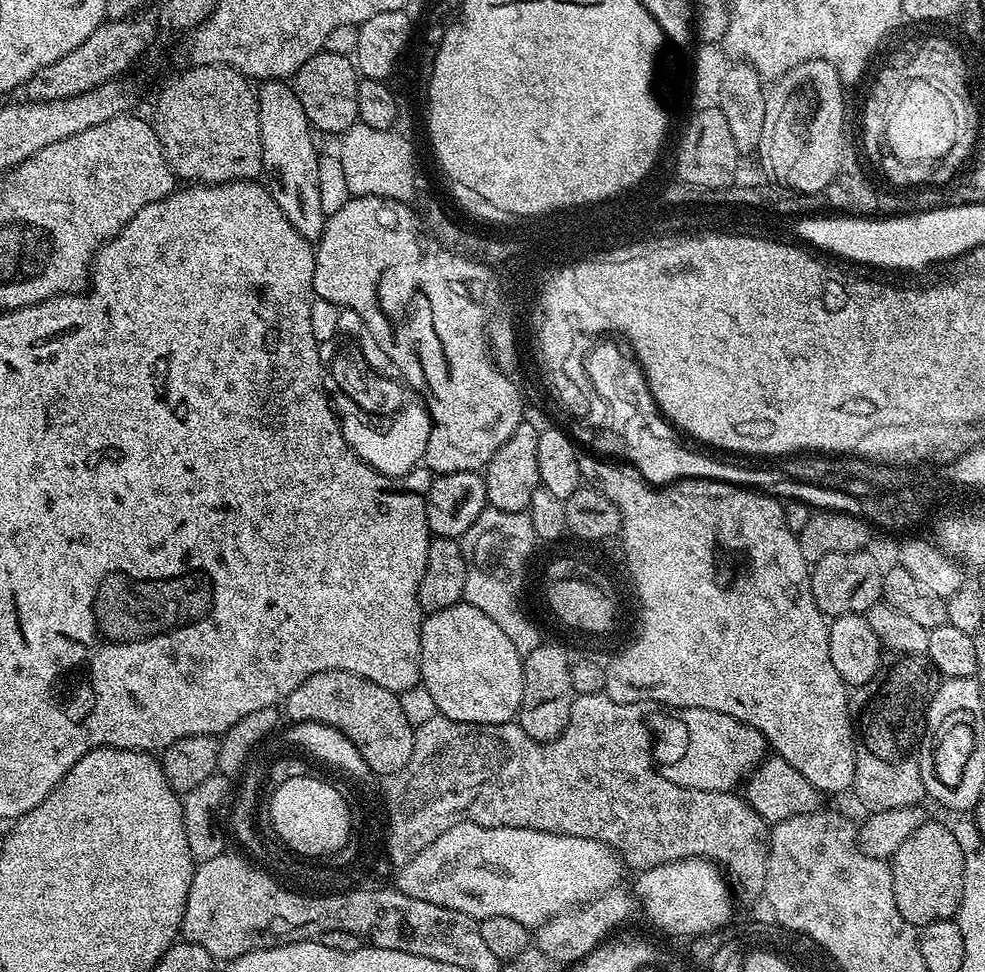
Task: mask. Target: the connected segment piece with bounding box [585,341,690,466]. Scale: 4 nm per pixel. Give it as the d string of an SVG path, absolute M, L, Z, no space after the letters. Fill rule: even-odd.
M603 341L599 347L591 349L585 357L588 379L595 382L595 395L600 396L610 412L613 430L623 442L621 457L626 459L627 463L633 466L636 462L636 456L632 456L632 444L676 444L680 452L687 452L690 449L690 446L681 440L677 429L659 414L656 400L649 390L638 360L622 358L622 372L610 372L612 360L620 362L620 349L615 341Z

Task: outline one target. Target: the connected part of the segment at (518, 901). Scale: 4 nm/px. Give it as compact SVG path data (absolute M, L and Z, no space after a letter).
M455 824L450 826L450 830L446 830L446 834L434 838L434 842L430 842L430 846L426 850L414 852L409 860L405 860L403 864L399 865L397 872L400 873L394 880L394 886L410 898L418 898L422 902L434 902L434 906L446 906L446 910L458 910L462 914L473 916L477 922L491 916L501 916L502 918L514 918L517 922L522 922L522 926L526 926L529 930L535 930L553 916L559 916L561 912L583 906L599 898L602 893L617 887L621 883L620 875L626 872L626 868L615 850L590 838L574 838L570 834L554 834L546 830L530 830L529 828L487 828L477 824Z

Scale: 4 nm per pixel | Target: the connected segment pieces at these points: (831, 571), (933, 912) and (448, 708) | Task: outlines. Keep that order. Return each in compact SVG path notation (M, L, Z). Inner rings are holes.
M871 551L850 554L826 554L811 565L812 597L820 615L825 618L866 614L870 606L881 603L884 594L885 569L871 556Z
M925 822L920 825L891 858L892 877L894 878L894 902L898 906L898 914L906 918L913 926L923 926L939 920L951 920L960 909L962 902L962 882L964 881L964 855L962 846L954 842L951 827L944 824L931 824Z
M461 602L446 610L438 610L423 617L420 626L420 679L423 688L430 690L430 698L434 698L439 715L467 724L506 724L515 721L520 710L524 693L524 661L522 653L516 649L514 642L510 642L510 638L506 638L502 626L498 626L498 622L494 622L494 618L486 618L486 614L482 614L482 610L478 610L473 604Z

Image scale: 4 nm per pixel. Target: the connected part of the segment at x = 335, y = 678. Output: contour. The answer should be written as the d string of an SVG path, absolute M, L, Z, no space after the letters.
M342 670L314 674L288 695L282 712L295 723L324 723L340 731L381 778L401 772L412 757L416 734L414 725L402 714L399 695L361 676Z

